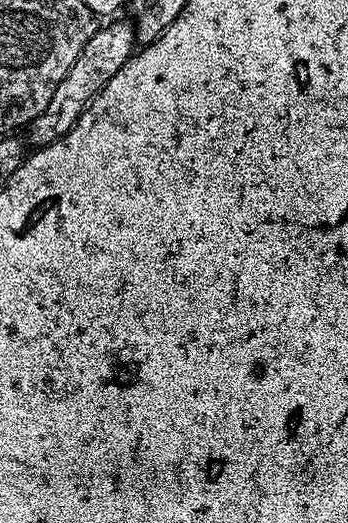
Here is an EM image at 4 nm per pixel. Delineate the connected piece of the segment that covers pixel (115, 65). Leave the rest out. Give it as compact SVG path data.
M132 21L113 22L110 26L98 25L91 40L87 40L86 46L83 47L79 60L71 64L71 72L67 72L67 76L59 80L59 88L55 88L51 96L51 104L47 104L47 108L43 108L43 112L39 112L39 116L35 116L35 120L29 123L28 141L30 143L33 141L32 145L40 148L55 144L55 140L67 136L67 132L71 132L71 128L93 98L109 83L111 76L115 76L115 72L119 72L119 68L123 68L123 64L129 62L134 53L135 35Z

